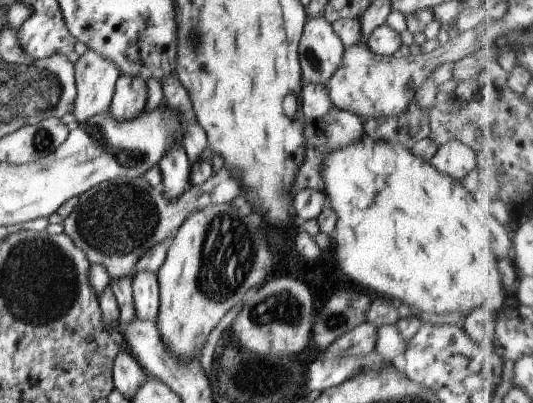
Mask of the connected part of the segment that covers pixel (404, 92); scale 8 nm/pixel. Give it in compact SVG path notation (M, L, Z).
M360 42L344 48L344 57L338 71L328 81L327 92L334 106L349 114L356 115L366 123L374 117L394 117L412 105L416 90L439 65L451 60L458 52L454 47L440 47L434 52L409 57L380 57L374 55L367 44Z

